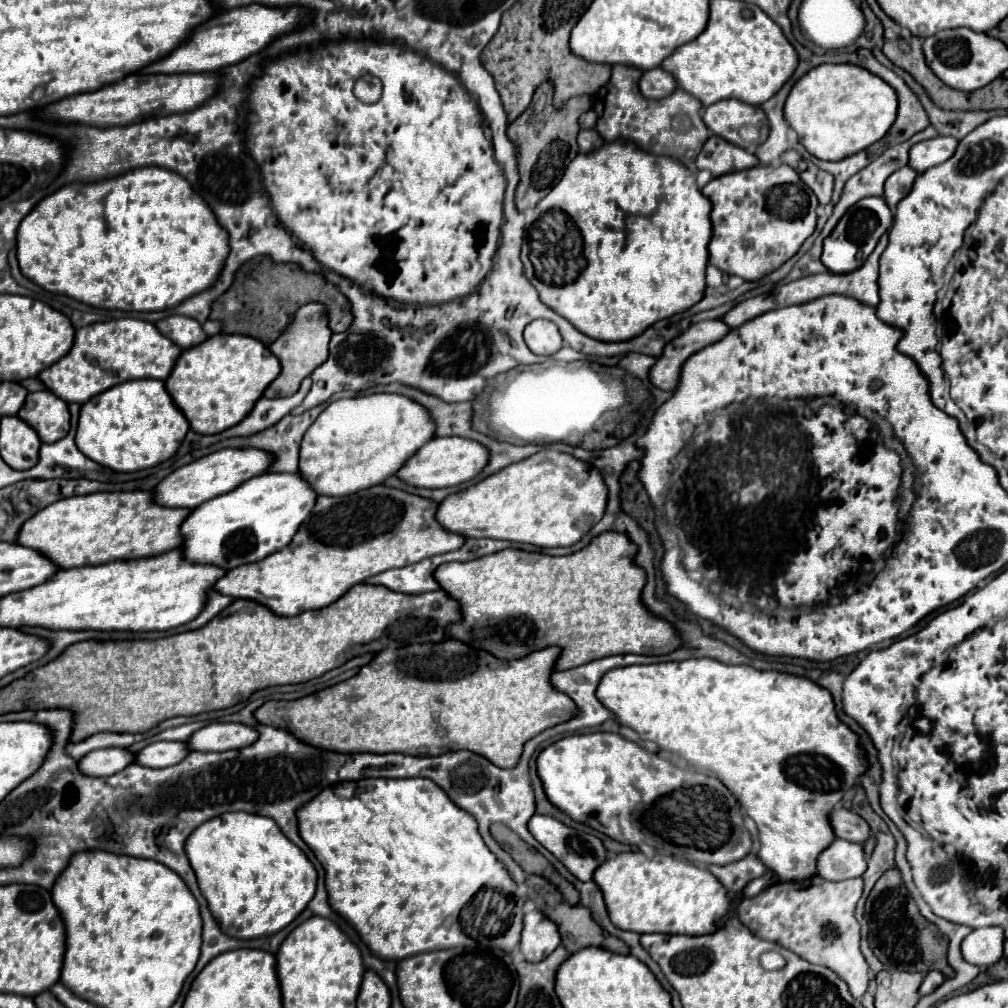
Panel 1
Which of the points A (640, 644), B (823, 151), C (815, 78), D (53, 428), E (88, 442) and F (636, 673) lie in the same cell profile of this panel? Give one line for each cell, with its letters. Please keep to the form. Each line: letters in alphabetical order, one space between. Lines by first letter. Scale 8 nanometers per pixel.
A
B C
D
E
F

